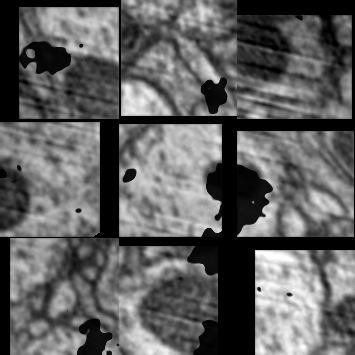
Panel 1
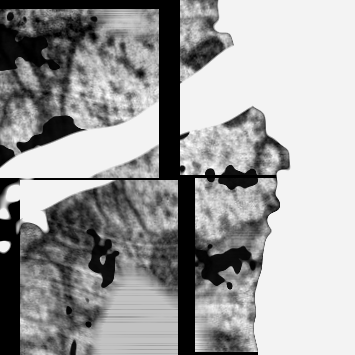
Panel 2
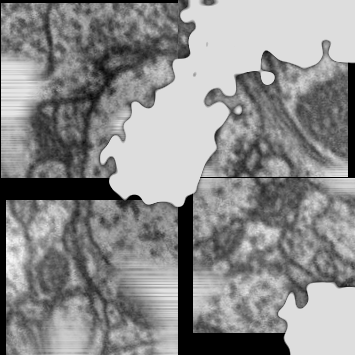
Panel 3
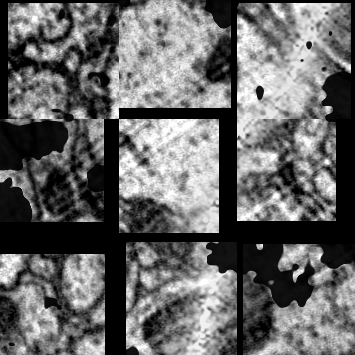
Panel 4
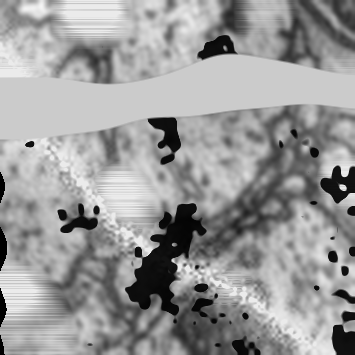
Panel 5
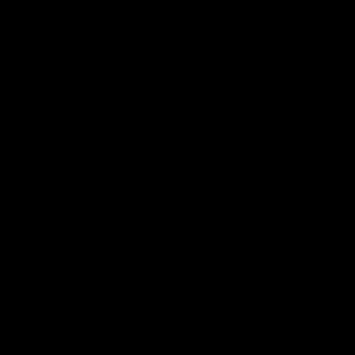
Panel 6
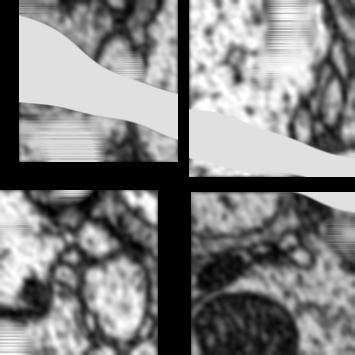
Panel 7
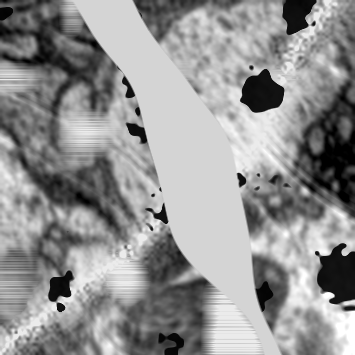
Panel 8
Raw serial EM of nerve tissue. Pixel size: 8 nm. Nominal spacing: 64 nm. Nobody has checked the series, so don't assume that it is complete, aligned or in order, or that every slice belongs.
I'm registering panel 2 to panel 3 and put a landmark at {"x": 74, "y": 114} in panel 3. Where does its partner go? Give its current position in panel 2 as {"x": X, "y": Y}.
{"x": 55, "y": 47}

